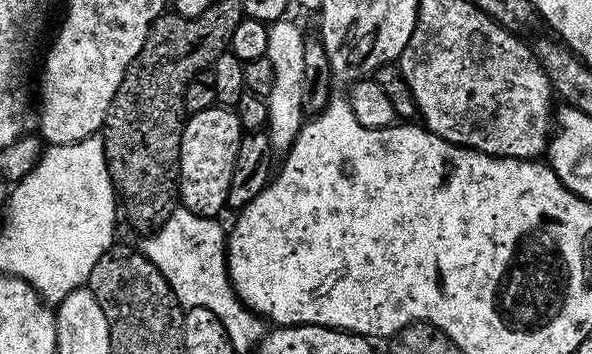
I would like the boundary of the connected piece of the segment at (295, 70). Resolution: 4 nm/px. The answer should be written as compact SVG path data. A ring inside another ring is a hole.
M287 18L269 25L268 50L265 59L270 62L270 68L274 71L274 89L268 97L270 118L268 135L274 146L275 153L286 154L294 147L296 138L302 132L304 113L302 110L301 88L304 82L304 52L307 33L301 32Z

